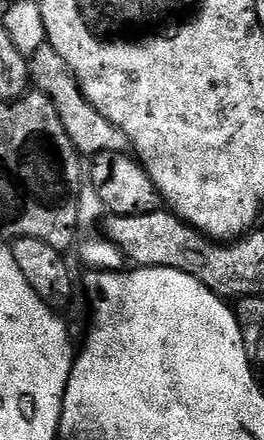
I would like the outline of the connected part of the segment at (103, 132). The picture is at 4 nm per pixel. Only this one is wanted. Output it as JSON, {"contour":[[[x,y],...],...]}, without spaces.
{"contour":[[[46,42],[43,46],[39,46],[39,50],[35,50],[32,56],[28,57],[28,61],[32,87],[43,93],[48,100],[53,101],[55,110],[59,114],[71,142],[77,147],[78,153],[92,158],[98,152],[126,151],[125,135],[115,126],[111,126],[111,122],[107,122],[107,118],[103,118],[103,114],[99,114],[99,110],[95,110],[95,106],[91,106],[91,102],[87,102],[87,98],[81,93],[81,87],[77,84],[77,79],[74,78],[67,64],[63,62],[63,58],[59,58],[59,54],[53,47]]]}

